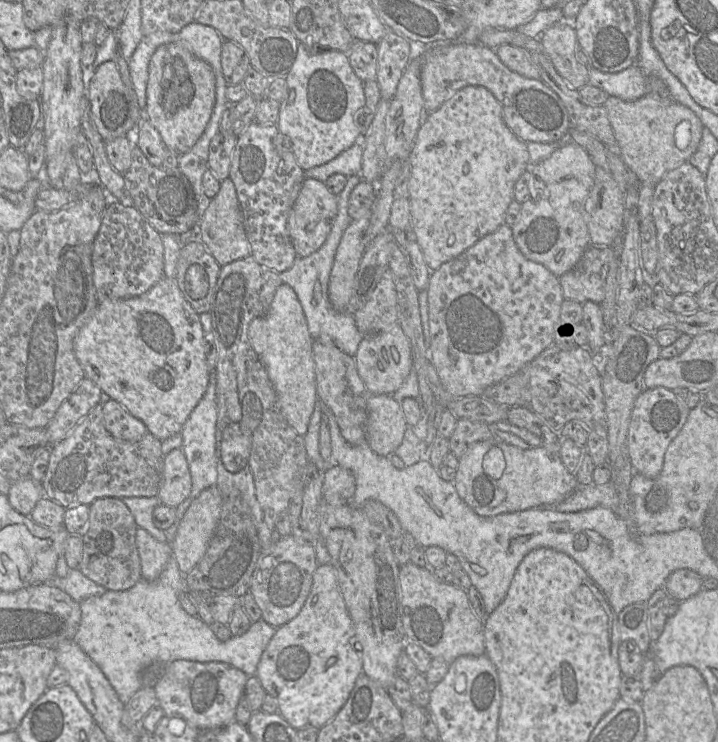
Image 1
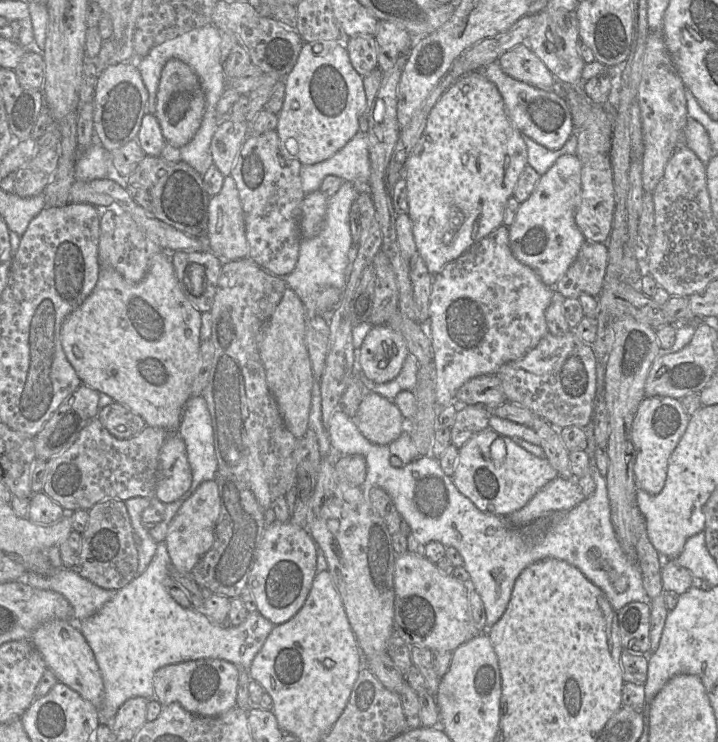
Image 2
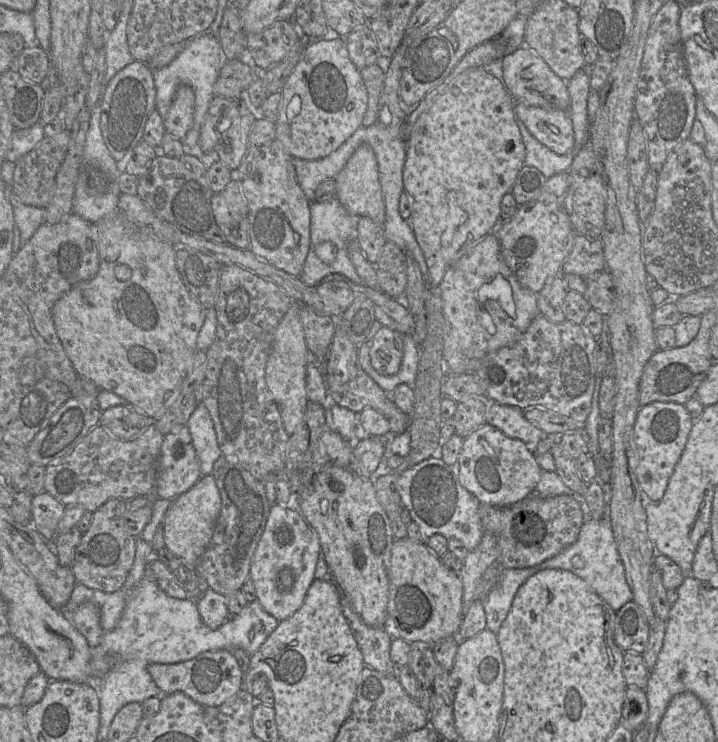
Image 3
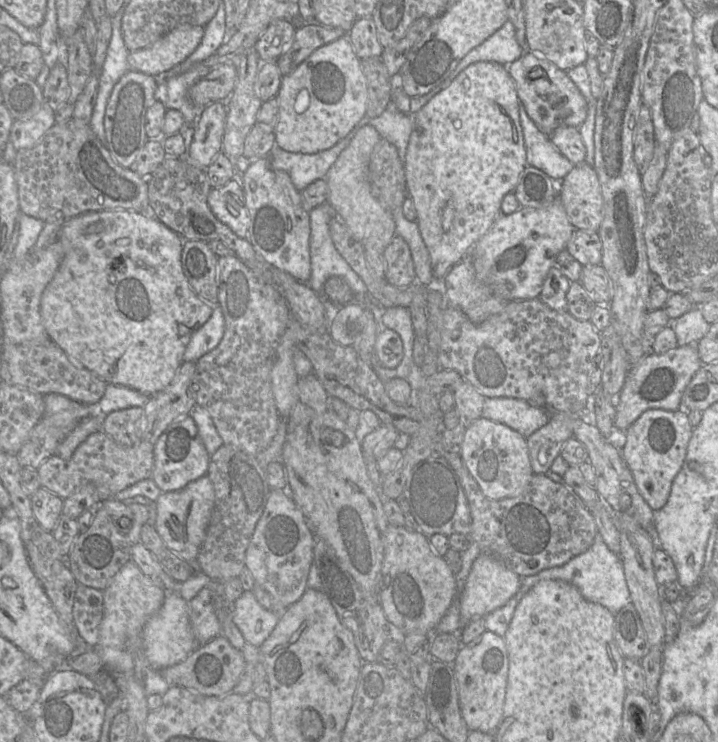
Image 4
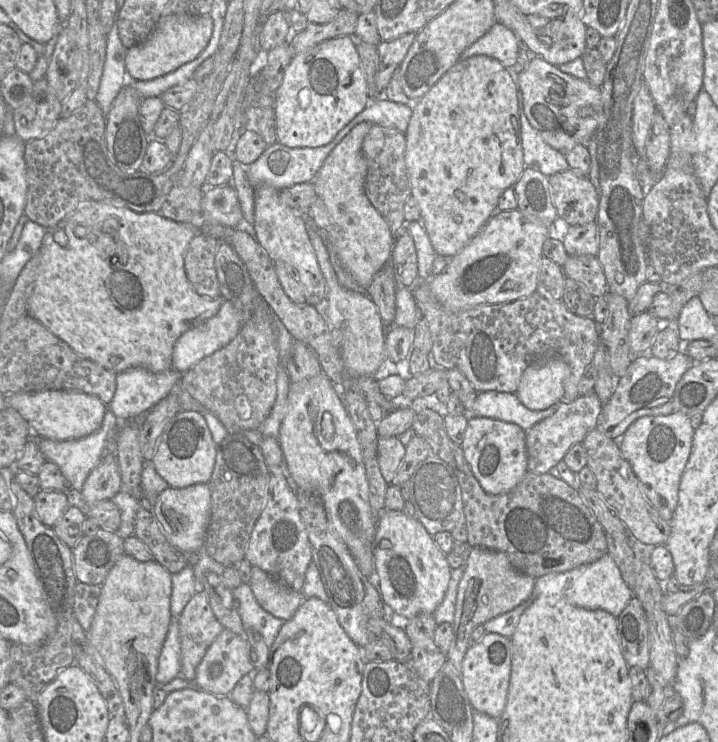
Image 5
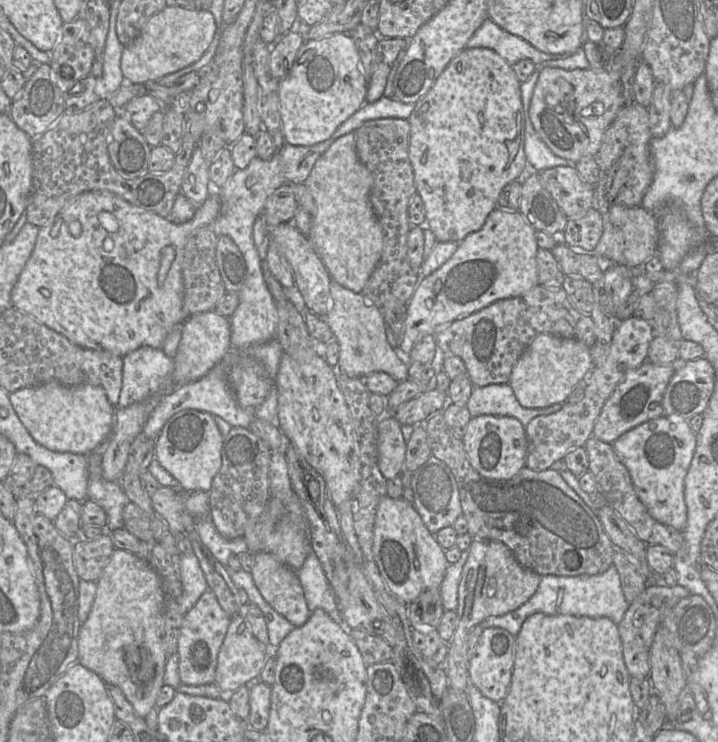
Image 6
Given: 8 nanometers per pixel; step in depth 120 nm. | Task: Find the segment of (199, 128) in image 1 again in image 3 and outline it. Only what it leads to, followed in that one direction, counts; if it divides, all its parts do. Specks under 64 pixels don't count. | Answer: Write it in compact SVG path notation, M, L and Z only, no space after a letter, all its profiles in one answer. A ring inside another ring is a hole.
M182 84L177 88L171 107L163 119L166 132L183 140L192 127L195 110L195 94L192 88Z

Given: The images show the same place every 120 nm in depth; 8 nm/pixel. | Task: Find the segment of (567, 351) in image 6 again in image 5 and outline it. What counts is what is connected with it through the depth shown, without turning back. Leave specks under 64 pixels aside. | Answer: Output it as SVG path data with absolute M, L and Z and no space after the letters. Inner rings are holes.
M560 357L531 363L523 372L517 391L519 400L531 410L545 410L561 401L570 367Z

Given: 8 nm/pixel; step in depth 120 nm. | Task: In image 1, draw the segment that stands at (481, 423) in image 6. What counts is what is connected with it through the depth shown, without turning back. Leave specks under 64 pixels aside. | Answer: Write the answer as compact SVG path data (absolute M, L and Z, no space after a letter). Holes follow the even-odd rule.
M494 436L493 440L476 442L467 448L459 458L453 485L459 497L478 516L490 517L533 508L553 508L577 488L578 481L563 465L559 444L520 449ZM493 446L498 446L505 458L505 469L498 479L486 475L482 467L485 454Z

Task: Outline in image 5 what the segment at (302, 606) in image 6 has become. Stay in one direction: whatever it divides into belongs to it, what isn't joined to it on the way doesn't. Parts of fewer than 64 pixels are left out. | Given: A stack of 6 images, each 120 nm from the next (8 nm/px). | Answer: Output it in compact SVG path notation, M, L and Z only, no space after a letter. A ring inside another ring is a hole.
M256 566L251 568L249 585L260 606L283 620L291 619L305 598Z

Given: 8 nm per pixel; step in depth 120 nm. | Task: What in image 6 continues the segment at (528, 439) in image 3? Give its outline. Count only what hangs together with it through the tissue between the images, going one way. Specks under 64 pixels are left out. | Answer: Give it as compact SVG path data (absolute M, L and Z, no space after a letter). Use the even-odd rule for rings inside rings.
M508 383L474 386L466 404L472 417L479 415L512 416L524 427L537 417L559 411L564 403L556 403L544 408L525 408L517 400Z

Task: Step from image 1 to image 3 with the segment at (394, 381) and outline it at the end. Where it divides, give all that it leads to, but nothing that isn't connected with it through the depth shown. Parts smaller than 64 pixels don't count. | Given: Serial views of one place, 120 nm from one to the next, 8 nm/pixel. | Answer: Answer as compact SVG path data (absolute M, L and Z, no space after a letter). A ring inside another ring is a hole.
M382 327L374 336L370 346L371 365L381 375L396 374L403 359L403 339L400 333Z

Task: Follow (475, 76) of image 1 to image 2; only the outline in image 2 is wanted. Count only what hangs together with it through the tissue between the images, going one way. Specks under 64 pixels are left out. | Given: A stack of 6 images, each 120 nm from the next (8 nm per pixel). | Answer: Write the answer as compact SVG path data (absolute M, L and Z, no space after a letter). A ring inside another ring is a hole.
M498 61L480 70L497 87L501 94L509 119L522 134L550 149L561 149L574 132L574 125L567 101L561 91L542 90L505 74Z

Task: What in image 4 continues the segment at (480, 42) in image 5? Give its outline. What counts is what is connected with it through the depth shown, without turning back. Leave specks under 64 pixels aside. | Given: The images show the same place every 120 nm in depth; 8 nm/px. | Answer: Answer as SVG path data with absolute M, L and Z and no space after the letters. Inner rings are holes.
M508 19L500 29L466 54L450 75L439 85L423 96L412 97L410 112L417 113L432 97L448 87L455 77L469 65L480 61L489 61L508 67L523 54L524 50L516 39L515 27Z

